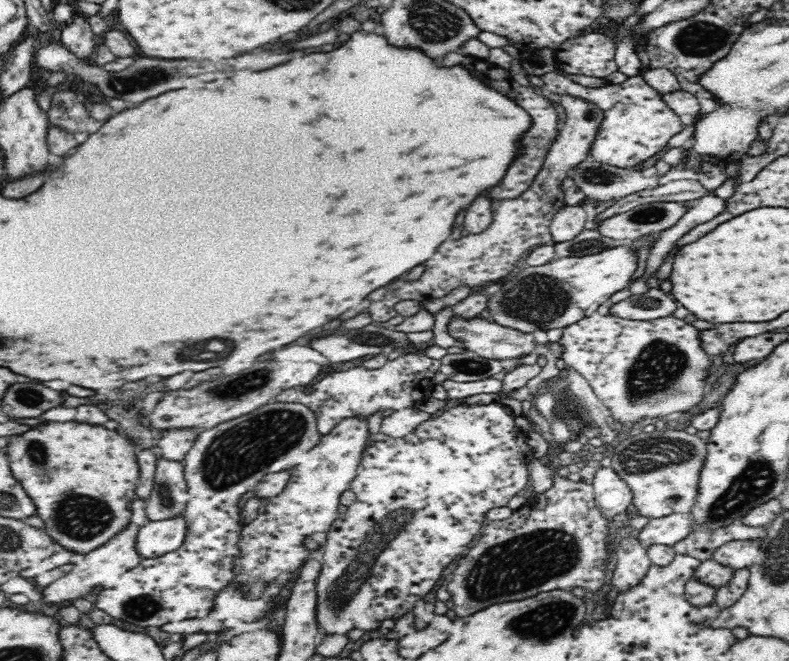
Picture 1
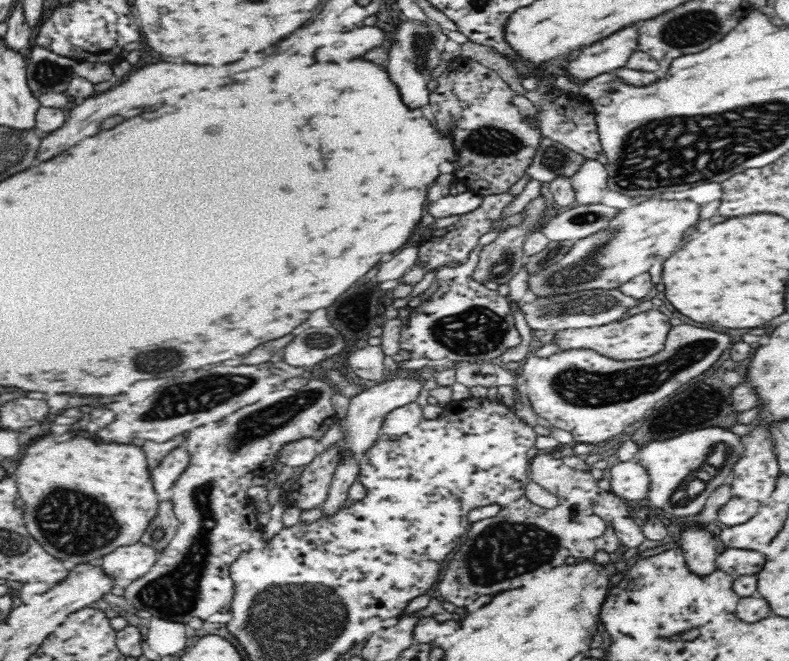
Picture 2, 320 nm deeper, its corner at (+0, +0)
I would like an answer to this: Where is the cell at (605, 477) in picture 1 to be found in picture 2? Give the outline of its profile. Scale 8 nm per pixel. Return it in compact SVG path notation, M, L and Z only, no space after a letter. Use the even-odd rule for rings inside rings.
M636 461L619 462L610 468L611 492L626 500L643 500L650 492L650 475L648 471Z

